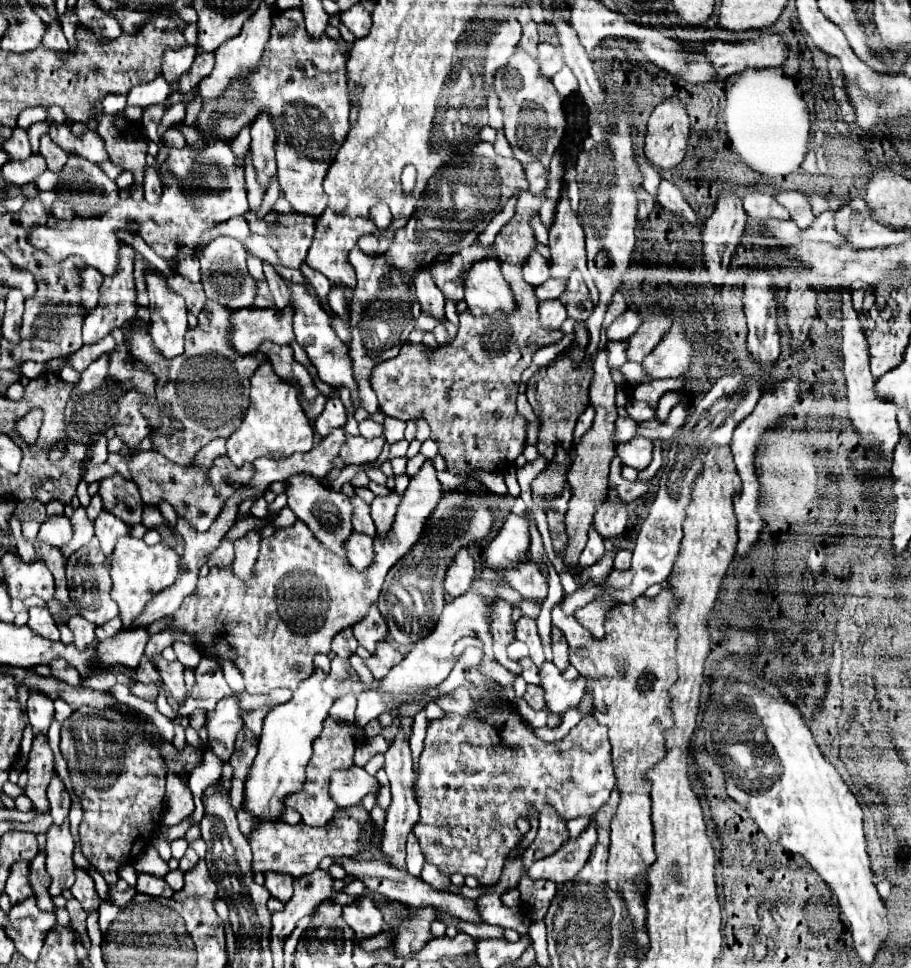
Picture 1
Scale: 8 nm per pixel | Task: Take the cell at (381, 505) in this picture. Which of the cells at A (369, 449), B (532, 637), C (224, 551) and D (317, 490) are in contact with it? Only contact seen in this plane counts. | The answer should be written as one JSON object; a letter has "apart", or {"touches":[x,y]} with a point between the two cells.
{"A":"apart","B":"apart","C":"apart","D":"apart"}

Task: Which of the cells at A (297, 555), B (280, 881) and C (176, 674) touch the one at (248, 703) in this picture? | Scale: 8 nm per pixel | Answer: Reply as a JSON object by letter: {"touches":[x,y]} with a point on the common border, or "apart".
{"A":{"touches":[269,692]},"B":"apart","C":"apart"}

